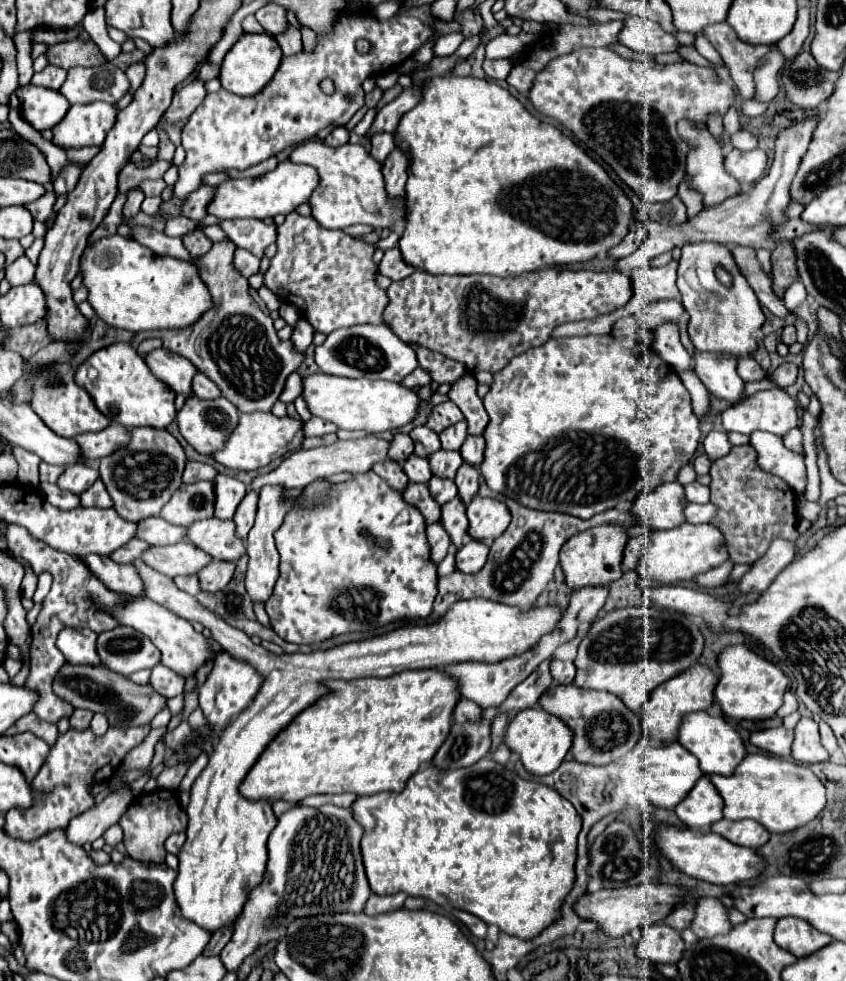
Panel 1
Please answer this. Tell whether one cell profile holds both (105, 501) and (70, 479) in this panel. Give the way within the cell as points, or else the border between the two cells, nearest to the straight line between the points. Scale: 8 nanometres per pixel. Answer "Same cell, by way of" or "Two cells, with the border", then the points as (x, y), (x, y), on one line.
Two cells, with the border (80, 496), (84, 491), (86, 491), (86, 489), (88, 489), (88, 487), (91, 487), (96, 482), (96, 479), (99, 478)

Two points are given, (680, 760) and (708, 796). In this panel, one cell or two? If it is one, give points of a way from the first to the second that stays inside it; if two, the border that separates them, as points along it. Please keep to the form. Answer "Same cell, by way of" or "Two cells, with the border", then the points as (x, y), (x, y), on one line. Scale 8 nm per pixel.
Two cells, with the border (674, 809), (676, 805), (679, 805), (686, 798), (692, 787), (703, 776)

